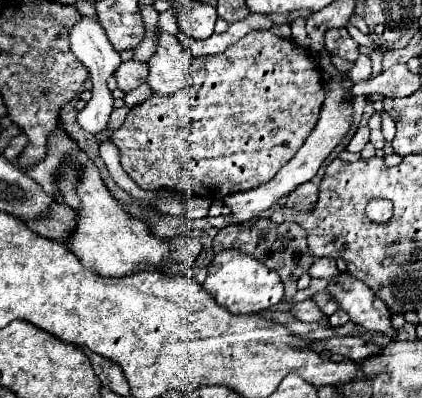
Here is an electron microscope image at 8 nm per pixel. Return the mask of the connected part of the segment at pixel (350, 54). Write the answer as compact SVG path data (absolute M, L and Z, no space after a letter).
M343 27L325 31L325 49L331 55L343 57L347 61L355 61L359 57L359 45L351 39L347 29L343 29Z

